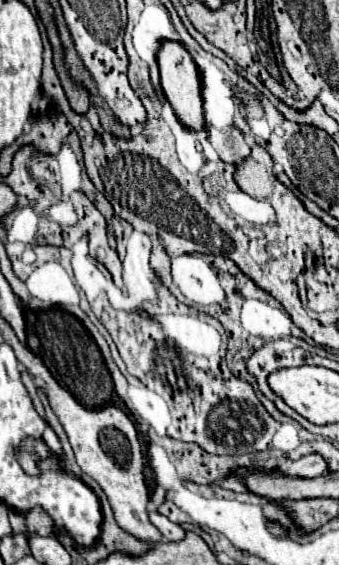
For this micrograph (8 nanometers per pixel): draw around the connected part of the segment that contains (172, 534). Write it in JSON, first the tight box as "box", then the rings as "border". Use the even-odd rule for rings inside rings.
{"box":[150,512,186,542],"border":[[[150,512],[150,520],[162,532],[164,540],[168,540],[168,542],[180,542],[186,536],[186,532],[178,524],[170,522],[166,516],[160,516],[158,512]]]}

